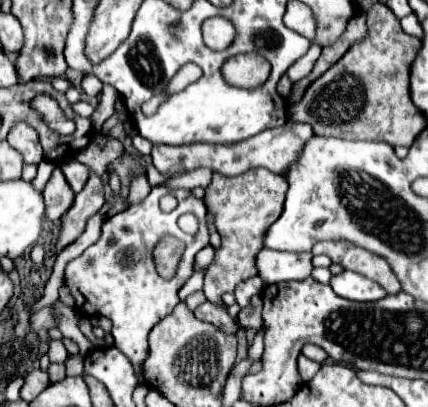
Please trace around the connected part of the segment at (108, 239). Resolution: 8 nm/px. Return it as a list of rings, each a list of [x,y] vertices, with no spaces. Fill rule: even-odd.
[[[154,187],[144,201],[130,205],[122,213],[108,217],[104,221],[102,237],[92,247],[88,247],[80,257],[72,259],[66,265],[64,281],[72,297],[76,299],[76,307],[80,311],[84,311],[86,315],[100,313],[112,321],[112,337],[116,341],[114,345],[128,357],[132,367],[138,369],[148,357],[148,333],[160,319],[168,317],[172,309],[178,305],[178,289],[194,273],[192,269],[194,255],[200,249],[204,249],[208,243],[210,243],[210,231],[208,231],[204,201],[196,199],[188,189],[168,191],[166,187]],[[166,193],[178,199],[178,207],[172,213],[160,211],[158,205],[160,197]],[[184,213],[196,215],[200,223],[194,235],[184,233],[178,227],[178,217]],[[162,235],[174,235],[186,243],[182,263],[172,279],[162,279],[152,263],[154,241],[160,239]],[[84,301],[90,305],[84,305]]]

